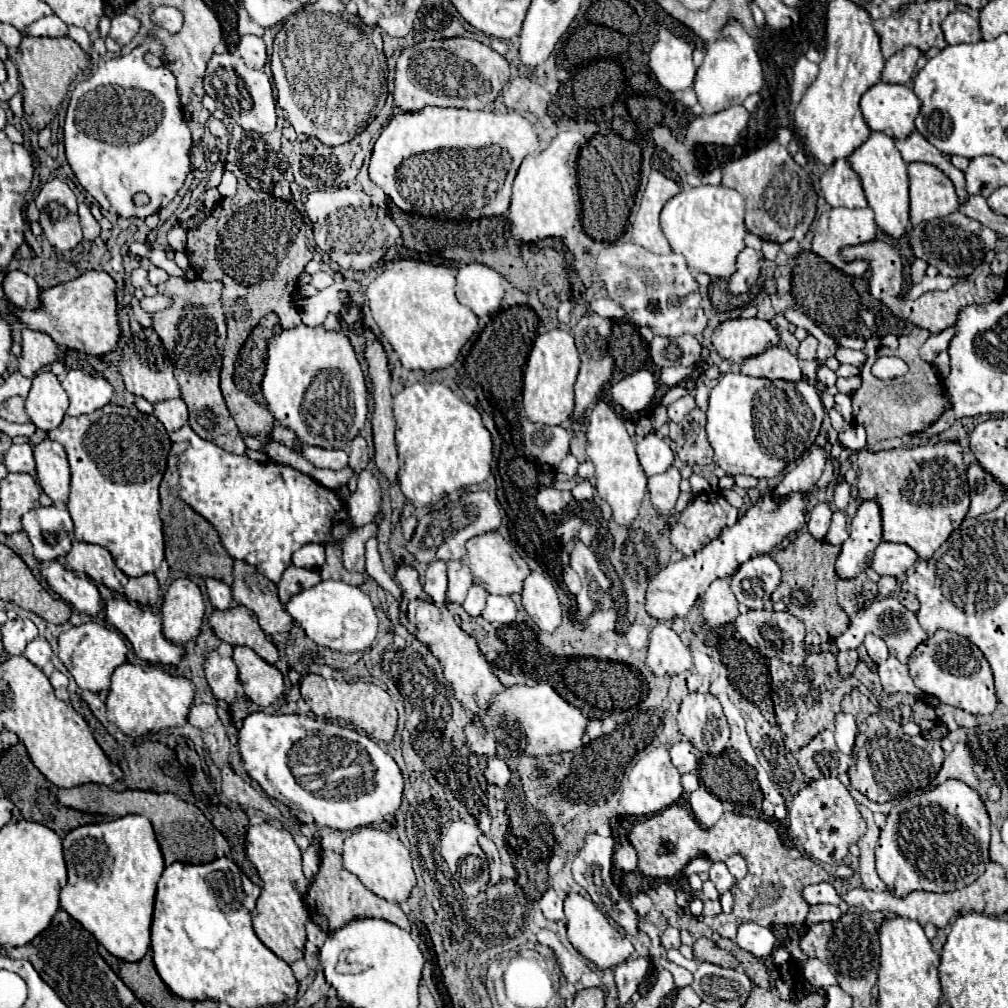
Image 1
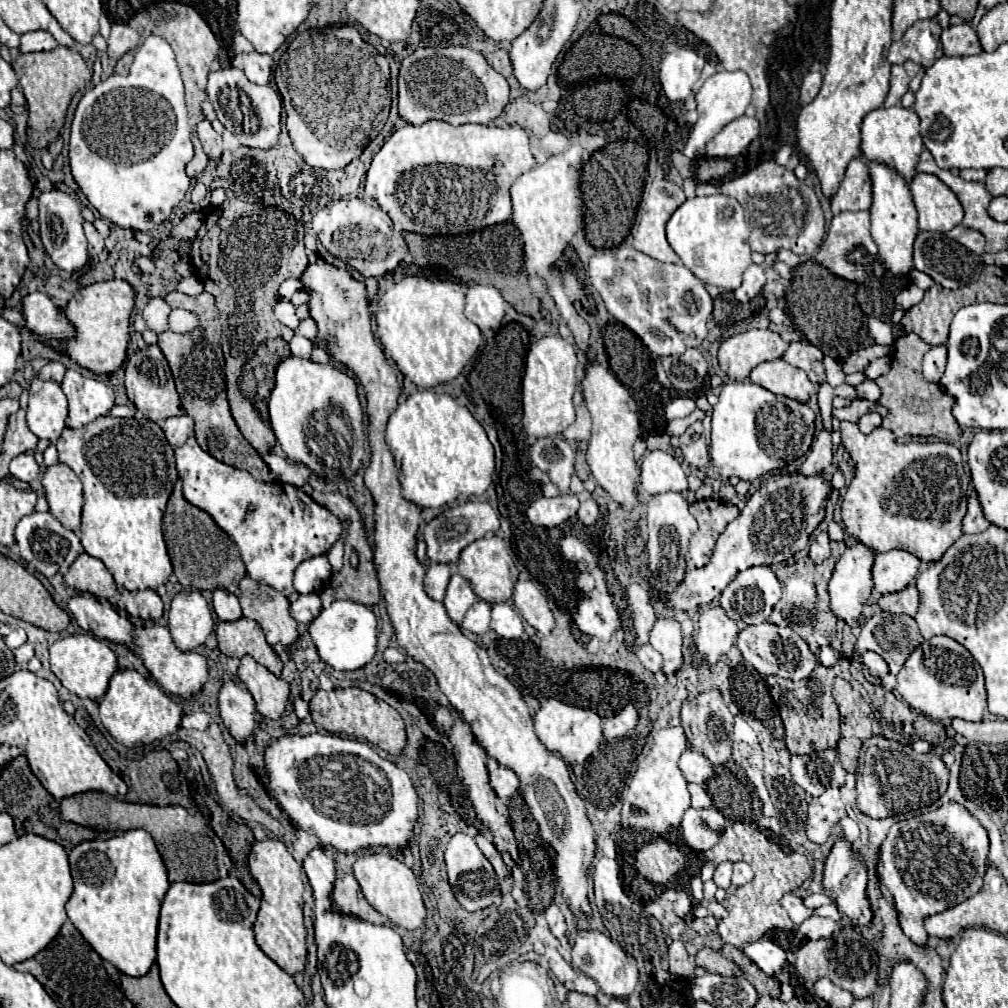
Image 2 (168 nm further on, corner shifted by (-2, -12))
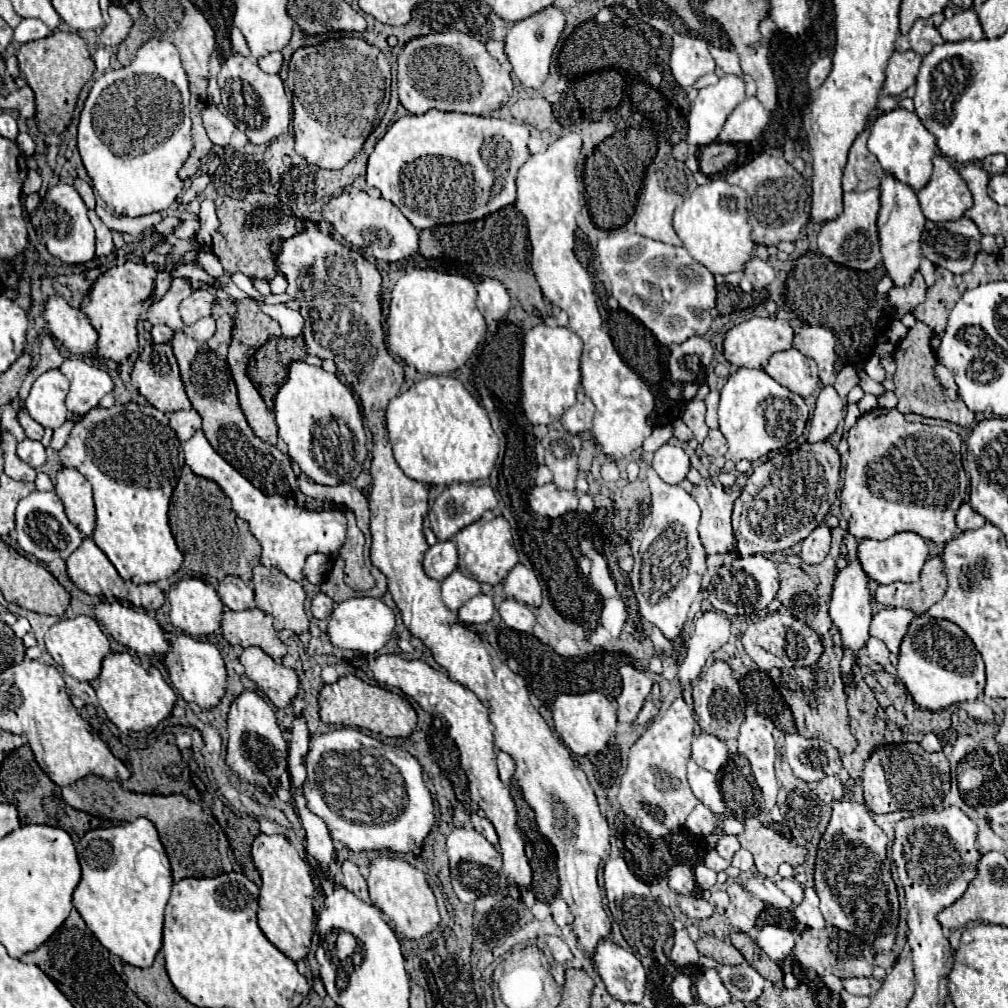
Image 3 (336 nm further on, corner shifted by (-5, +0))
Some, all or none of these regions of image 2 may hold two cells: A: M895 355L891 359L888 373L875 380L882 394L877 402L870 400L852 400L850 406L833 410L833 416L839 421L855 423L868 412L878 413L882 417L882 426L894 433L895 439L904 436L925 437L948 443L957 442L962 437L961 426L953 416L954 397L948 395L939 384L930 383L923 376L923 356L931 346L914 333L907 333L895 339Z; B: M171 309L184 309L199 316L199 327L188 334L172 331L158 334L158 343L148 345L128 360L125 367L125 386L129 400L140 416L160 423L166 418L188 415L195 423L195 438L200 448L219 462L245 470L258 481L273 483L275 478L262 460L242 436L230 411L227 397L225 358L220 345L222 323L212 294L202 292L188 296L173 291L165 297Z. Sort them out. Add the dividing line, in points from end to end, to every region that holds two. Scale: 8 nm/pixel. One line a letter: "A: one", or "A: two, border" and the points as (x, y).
A: two, border (877, 402), (879, 401), (888, 411), (882, 419)
B: two, border (157, 344), (167, 361), (180, 405), (185, 414)

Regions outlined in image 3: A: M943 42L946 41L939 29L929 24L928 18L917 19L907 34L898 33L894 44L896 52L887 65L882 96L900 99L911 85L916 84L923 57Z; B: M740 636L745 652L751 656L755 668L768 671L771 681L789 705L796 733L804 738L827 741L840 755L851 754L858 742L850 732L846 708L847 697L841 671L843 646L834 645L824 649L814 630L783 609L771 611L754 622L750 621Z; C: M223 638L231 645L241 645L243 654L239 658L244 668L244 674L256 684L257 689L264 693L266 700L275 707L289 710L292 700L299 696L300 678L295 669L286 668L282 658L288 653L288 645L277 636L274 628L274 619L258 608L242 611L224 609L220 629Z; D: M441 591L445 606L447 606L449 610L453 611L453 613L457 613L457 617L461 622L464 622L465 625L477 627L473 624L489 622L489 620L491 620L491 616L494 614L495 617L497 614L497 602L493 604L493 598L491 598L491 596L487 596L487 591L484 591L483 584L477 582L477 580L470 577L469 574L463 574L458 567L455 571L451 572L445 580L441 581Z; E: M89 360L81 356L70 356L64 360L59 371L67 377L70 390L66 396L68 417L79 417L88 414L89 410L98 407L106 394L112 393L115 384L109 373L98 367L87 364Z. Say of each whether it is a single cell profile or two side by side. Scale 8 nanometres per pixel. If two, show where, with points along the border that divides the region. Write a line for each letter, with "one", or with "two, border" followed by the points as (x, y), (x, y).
A: two, border (896, 51), (912, 49), (922, 57)
B: two, border (824, 649), (820, 656), (810, 665), (784, 668), (772, 667), (768, 671)
C: two, border (243, 649), (250, 645), (258, 646), (274, 661), (281, 663)
D: two, border (484, 591), (471, 597), (455, 612)
E: one

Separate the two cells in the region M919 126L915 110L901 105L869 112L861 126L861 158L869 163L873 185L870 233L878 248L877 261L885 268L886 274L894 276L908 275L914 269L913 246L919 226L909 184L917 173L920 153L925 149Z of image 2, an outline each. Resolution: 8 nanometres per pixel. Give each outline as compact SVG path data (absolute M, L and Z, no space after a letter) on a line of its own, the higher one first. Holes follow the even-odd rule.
M901 105L890 108L880 107L869 112L861 126L861 158L867 163L881 162L896 170L906 184L911 184L917 173L917 165L922 149L925 149L920 134L920 120L914 109L906 109Z
M869 162L869 170L873 185L873 200L869 209L871 214L870 233L878 248L876 259L885 268L886 274L908 275L914 269L913 246L919 233L917 211L912 192L904 178L885 164Z

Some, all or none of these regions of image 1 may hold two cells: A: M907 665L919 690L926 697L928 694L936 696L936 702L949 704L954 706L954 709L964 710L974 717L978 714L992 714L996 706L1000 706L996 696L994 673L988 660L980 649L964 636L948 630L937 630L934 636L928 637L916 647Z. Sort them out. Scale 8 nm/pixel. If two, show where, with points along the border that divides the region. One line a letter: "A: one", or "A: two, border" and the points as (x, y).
A: one

